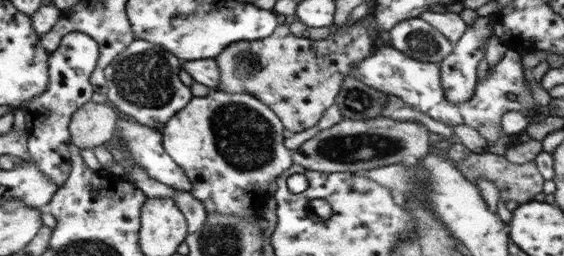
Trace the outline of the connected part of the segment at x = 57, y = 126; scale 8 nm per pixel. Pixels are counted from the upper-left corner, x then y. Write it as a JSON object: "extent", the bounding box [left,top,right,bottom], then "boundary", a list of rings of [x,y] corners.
{"extent":[22,32,100,186],"boundary":[[[81,32],[65,34],[60,41],[57,50],[48,56],[50,83],[47,90],[22,106],[22,110],[29,125],[27,147],[31,158],[51,180],[62,186],[71,171],[70,120],[78,108],[90,101],[93,93],[90,77],[98,64],[100,50],[94,38]]]}

